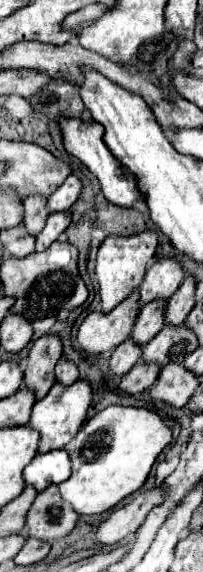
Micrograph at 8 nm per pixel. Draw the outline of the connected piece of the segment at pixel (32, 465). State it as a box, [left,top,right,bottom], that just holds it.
[23,450,71,492]

